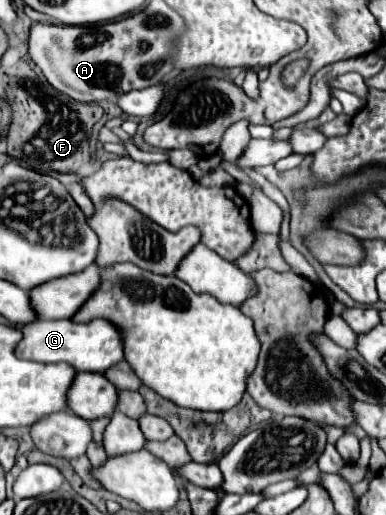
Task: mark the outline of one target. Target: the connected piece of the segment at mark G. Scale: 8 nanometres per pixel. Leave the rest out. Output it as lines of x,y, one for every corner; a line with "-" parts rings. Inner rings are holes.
39,320
31,328
23,328
23,344
19,346
19,358
35,360
43,364
67,362
85,372
107,372
125,360
123,332
109,320
91,320
89,324
77,324
73,320

